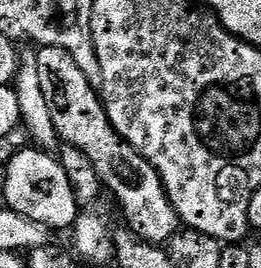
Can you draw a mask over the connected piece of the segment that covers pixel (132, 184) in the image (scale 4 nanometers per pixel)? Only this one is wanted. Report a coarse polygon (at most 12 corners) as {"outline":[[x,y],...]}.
{"outline":[[38,48],[63,145],[90,159],[135,238],[180,228],[158,169],[115,132],[67,52]]}

